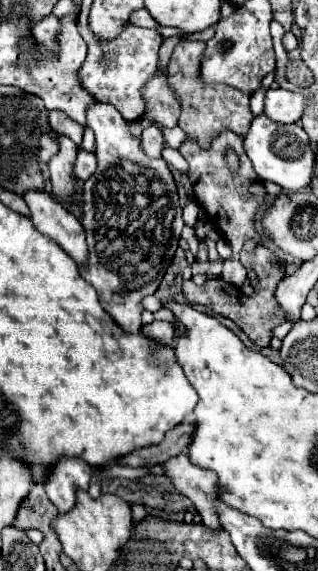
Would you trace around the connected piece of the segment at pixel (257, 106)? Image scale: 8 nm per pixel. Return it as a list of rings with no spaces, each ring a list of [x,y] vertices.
[[[257,87],[257,91],[253,91],[253,95],[251,95],[251,111],[253,111],[253,115],[263,113],[263,99],[265,99],[266,93],[267,89],[265,87]]]

